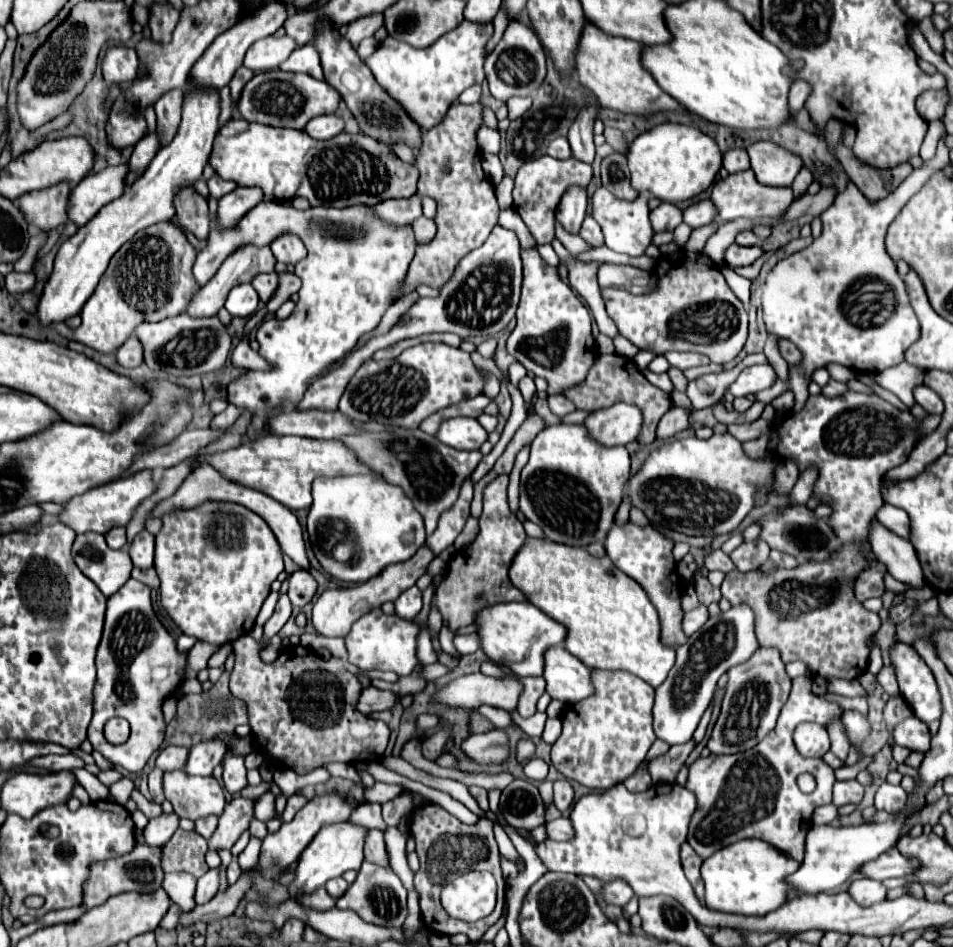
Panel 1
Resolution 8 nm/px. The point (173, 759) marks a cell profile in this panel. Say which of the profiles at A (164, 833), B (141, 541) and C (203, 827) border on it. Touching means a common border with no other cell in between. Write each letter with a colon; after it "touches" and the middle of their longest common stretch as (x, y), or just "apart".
A: apart
B: apart
C: apart

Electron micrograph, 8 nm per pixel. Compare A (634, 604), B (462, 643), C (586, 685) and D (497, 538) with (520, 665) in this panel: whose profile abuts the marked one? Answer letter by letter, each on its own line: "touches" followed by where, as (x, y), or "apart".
A: touches (551, 617)
B: touches (479, 639)
C: touches (545, 655)
D: touches (497, 604)

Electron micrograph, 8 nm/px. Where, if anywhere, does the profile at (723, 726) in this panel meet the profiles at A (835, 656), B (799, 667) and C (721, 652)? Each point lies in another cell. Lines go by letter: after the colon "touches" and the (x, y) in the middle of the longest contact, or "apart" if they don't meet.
A: touches (778, 651)
B: touches (787, 672)
C: touches (744, 661)

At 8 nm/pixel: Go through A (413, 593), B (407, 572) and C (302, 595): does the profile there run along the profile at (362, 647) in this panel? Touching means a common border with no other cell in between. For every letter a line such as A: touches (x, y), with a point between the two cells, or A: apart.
A: touches (402, 617)
B: touches (359, 618)
C: apart

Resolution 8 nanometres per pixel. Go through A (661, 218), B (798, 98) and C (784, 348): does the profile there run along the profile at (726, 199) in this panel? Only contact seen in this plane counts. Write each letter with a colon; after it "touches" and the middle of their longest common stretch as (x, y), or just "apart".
A: apart
B: apart
C: apart

